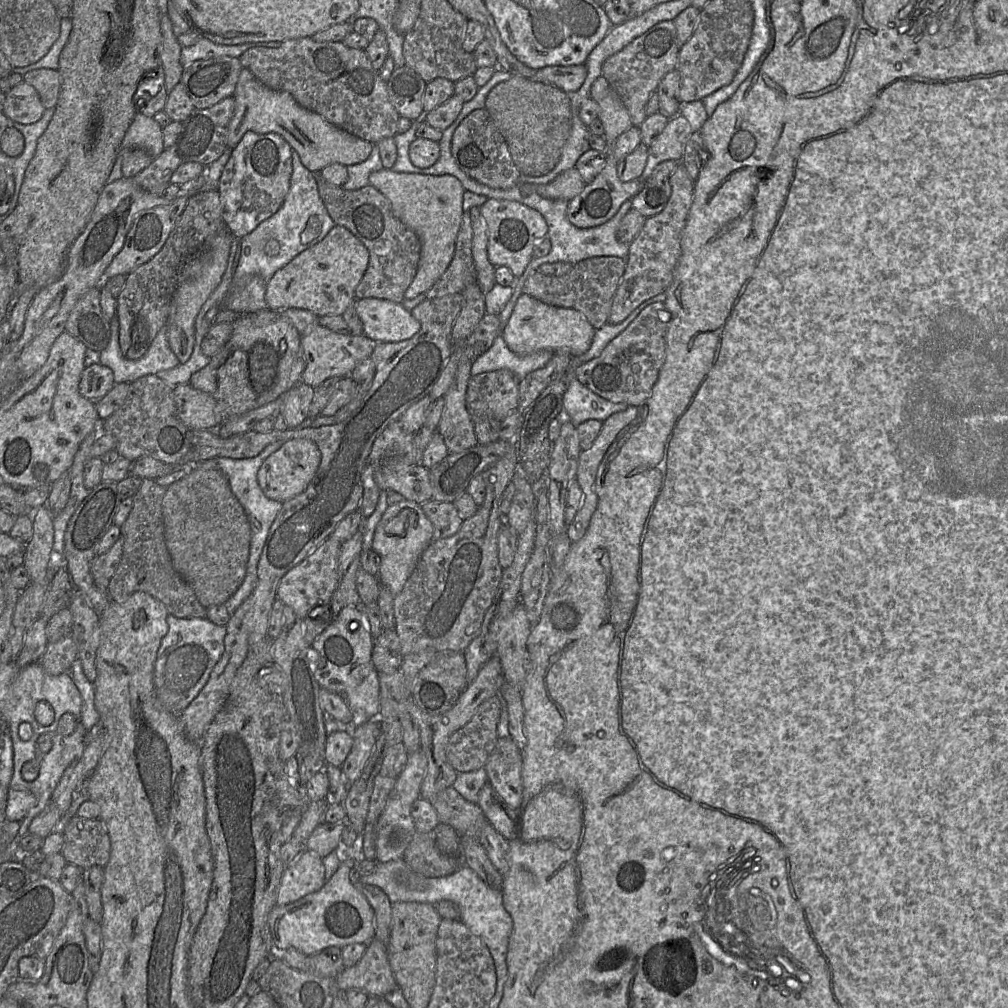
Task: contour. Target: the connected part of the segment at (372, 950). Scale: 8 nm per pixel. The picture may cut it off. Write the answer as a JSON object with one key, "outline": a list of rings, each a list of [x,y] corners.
{"outline":[[[373,938],[361,959],[337,975],[336,983],[341,991],[356,989],[377,998],[396,989],[398,985],[389,965],[387,943]]]}

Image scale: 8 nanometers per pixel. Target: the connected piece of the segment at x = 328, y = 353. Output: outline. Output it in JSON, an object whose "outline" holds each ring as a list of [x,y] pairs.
{"outline":[[[321,325],[308,328],[301,335],[300,343],[305,359],[305,369],[300,383],[313,388],[318,387],[328,378],[349,376],[359,362],[371,357],[375,349],[375,342],[365,335],[340,334]]]}

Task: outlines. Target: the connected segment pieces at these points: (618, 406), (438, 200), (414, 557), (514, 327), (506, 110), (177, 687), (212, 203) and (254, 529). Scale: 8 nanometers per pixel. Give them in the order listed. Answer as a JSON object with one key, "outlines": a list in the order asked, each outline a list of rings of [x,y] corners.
{"outlines":[[[[574,376],[563,396],[563,409],[575,426],[594,419],[604,422],[610,415],[628,408],[625,403],[606,400],[582,385]]],[[[381,169],[369,175],[369,184],[391,203],[393,215],[411,229],[421,243],[417,273],[405,292],[405,299],[425,294],[442,276],[453,259],[456,238],[464,213],[463,188],[452,175],[426,175]]],[[[404,499],[391,504],[378,523],[372,541],[372,548],[381,557],[378,579],[397,596],[413,573],[421,555],[433,541],[433,525],[421,508],[421,505]]],[[[522,293],[513,309],[502,337],[511,351],[524,356],[539,350],[566,352],[577,357],[587,352],[592,344],[595,330],[579,311],[548,305]]],[[[513,74],[488,93],[485,109],[504,137],[521,174],[543,176],[559,161],[572,129],[571,98],[558,87]]],[[[168,614],[166,620],[169,629],[157,652],[153,681],[162,705],[169,711],[180,714],[205,686],[220,659],[224,651],[226,627],[207,618],[177,618]]],[[[218,189],[199,191],[189,198],[162,249],[147,263],[127,275],[124,288],[116,298],[119,345],[126,359],[138,360],[147,352],[159,330],[167,324],[172,297],[183,269],[193,257],[206,249],[212,238],[225,229]]],[[[278,440],[268,445],[260,454],[253,458],[233,459],[229,457],[216,457],[197,463],[183,463],[191,464],[195,468],[218,468],[226,476],[232,493],[242,505],[249,520],[251,528],[251,541],[246,576],[238,590],[224,604],[230,614],[232,614],[250,596],[255,588],[257,581],[257,564],[269,530],[283,504],[265,496],[259,486],[257,473],[265,459],[277,451],[286,441],[287,440]]]]}

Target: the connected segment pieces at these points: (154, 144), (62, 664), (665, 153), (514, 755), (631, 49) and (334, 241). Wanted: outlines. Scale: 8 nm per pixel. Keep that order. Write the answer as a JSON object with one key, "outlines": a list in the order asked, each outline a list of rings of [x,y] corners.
{"outlines":[[[[137,112],[124,136],[121,147],[122,149],[142,149],[155,159],[165,149],[162,128],[153,117]]],[[[71,635],[46,645],[40,659],[44,671],[52,676],[70,672],[72,663],[78,658],[76,643]]],[[[681,114],[670,118],[664,130],[649,147],[648,159],[642,176],[644,181],[651,175],[654,168],[667,160],[682,161],[685,147],[693,131],[689,121]]],[[[510,736],[497,739],[485,766],[488,783],[509,806],[519,811],[522,805],[522,751]]],[[[666,20],[636,37],[603,63],[602,76],[627,108],[632,125],[640,128],[647,117],[646,104],[651,94],[657,90],[661,79],[677,68],[680,49],[675,23],[673,20]]],[[[335,225],[314,246],[302,251],[279,269],[266,285],[265,301],[273,311],[296,308],[316,316],[343,315],[355,300],[355,289],[369,262],[369,252],[348,229]]]]}

